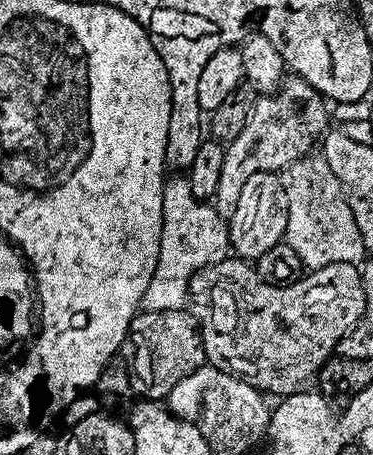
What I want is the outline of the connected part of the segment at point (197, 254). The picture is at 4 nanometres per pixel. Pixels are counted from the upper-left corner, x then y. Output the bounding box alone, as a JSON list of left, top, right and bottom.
[143,175,230,311]

